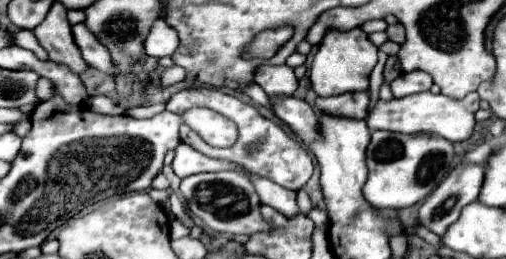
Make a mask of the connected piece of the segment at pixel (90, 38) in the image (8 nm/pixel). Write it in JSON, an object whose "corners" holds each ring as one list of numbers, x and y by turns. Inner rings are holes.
{"corners":[[83,23,73,27,73,37,75,37,75,43,81,49,81,55,87,61,87,65,91,65,91,67,95,67,107,75,115,73,115,65,111,61,111,55,99,43,99,39,87,31,87,27]]}

